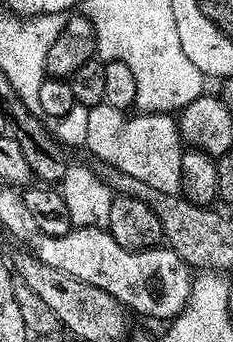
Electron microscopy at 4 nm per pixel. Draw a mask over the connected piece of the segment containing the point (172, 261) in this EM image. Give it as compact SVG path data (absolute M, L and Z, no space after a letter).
M73 227L66 234L58 237L38 236L32 242L35 257L58 271L81 280L91 287L102 288L108 295L114 296L119 303L134 314L142 313L145 317L158 317L159 320L168 322L178 317L189 302L189 292L193 289L195 280L190 266L176 254L176 251L168 247L154 247L152 249L128 249L119 247L115 239L101 227Z

